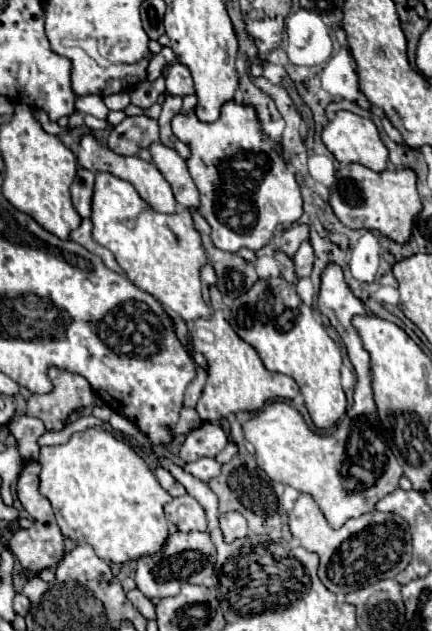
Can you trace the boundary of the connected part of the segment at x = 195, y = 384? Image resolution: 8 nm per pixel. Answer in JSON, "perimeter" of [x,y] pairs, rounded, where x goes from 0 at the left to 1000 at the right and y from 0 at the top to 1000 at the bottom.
{"perimeter":[[[451,577],[451,586],[456,586],[456,596],[451,596],[451,602],[428,618],[424,643],[433,643],[433,647],[447,647],[456,640],[456,634],[461,634],[461,628],[470,621],[470,612],[475,612],[475,599],[479,599],[479,590],[470,586],[470,580]]]}

